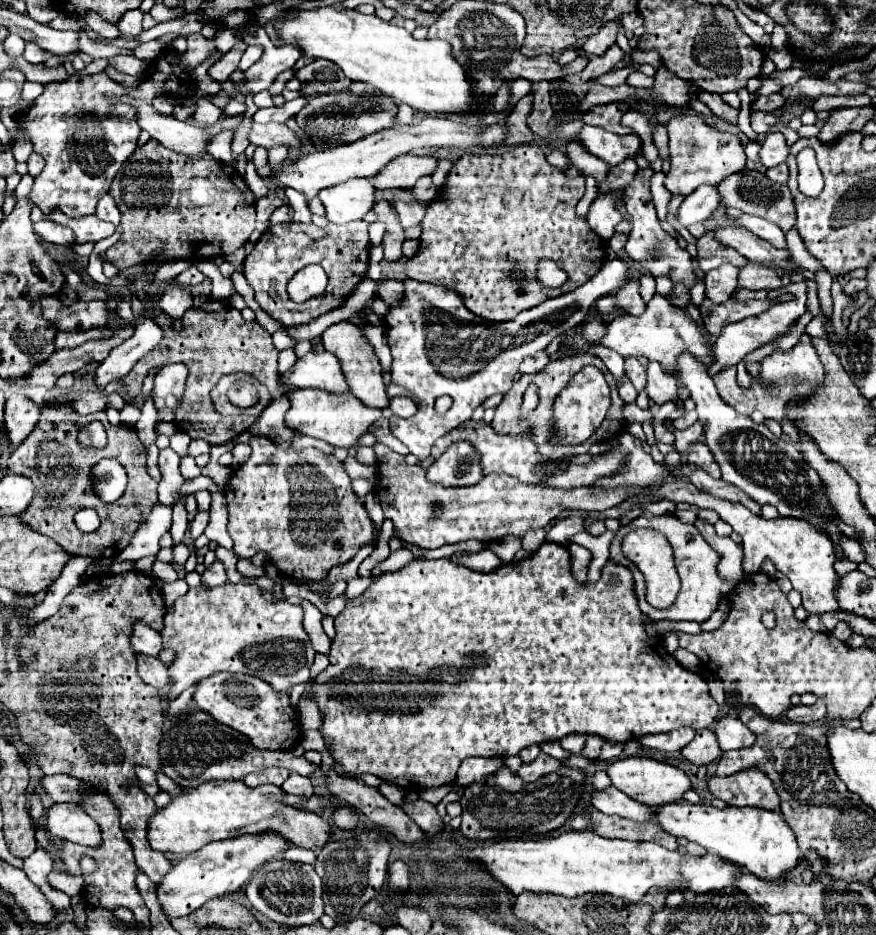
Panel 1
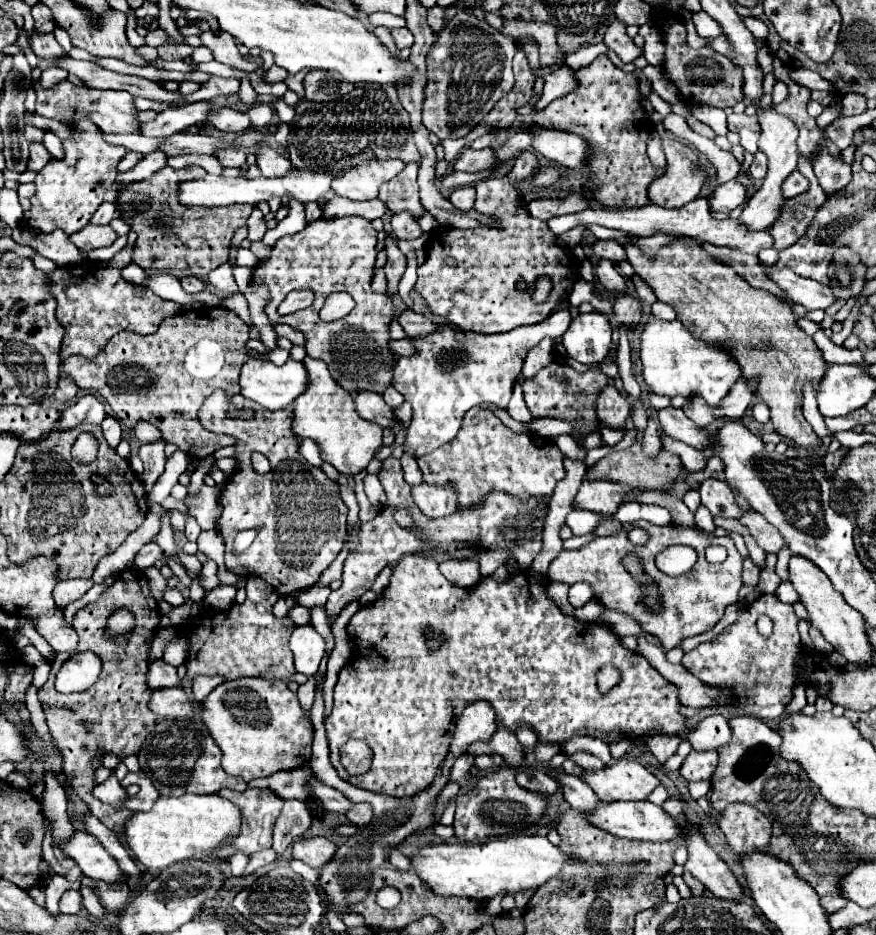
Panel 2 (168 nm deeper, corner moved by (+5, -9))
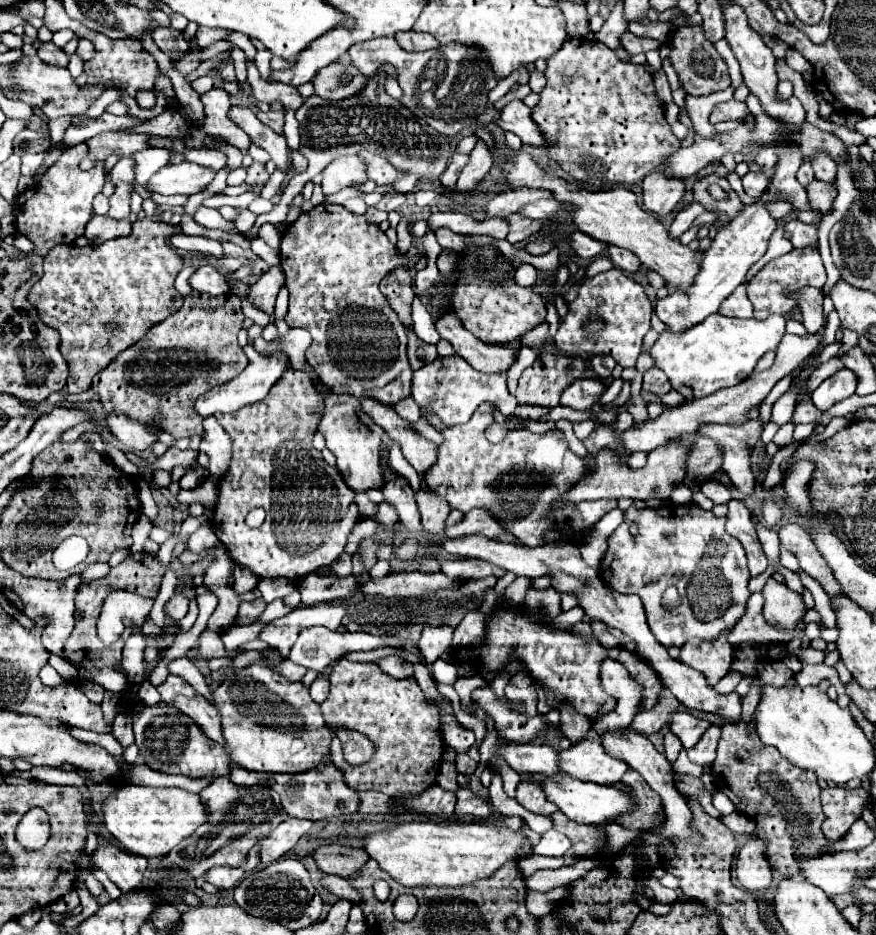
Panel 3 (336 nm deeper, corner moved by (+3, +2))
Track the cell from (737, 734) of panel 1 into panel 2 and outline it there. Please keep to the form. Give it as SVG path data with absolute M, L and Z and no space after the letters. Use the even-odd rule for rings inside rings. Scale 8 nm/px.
M709 716L695 724L685 738L693 750L717 750L717 746L725 746L731 740L731 730L723 716Z

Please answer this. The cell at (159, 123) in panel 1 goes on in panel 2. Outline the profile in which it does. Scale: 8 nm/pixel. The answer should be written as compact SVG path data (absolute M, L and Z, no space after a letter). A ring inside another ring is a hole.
M39 78L33 80L33 88L37 94L37 114L39 116L57 118L57 120L65 120L65 112L69 114L69 118L85 116L105 134L135 134L135 126L139 126L137 110L133 108L133 96L129 92L75 86L69 80L61 80L59 84L51 88L43 88Z

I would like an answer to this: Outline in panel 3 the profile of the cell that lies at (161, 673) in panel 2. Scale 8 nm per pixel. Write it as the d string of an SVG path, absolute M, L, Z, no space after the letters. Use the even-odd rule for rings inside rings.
M169 675L159 687L157 687L157 691L161 693L161 699L165 701L165 703L173 703L173 699L175 699L175 695L187 695L187 697L193 697L195 695L195 689L183 679L183 677L179 677L179 675Z

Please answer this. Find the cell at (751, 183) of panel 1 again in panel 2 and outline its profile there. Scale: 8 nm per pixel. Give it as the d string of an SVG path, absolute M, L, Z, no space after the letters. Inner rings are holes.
M799 154L797 167L809 179L810 188L805 194L789 198L787 210L783 210L783 218L779 218L779 222L775 222L775 226L771 230L767 230L769 234L773 234L777 250L785 250L785 248L793 246L799 238L803 238L809 222L815 216L815 210L819 210L819 206L823 206L827 200L827 196L819 188L811 162Z

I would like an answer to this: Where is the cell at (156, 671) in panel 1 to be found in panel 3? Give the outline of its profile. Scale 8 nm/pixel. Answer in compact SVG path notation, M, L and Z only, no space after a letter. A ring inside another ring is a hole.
M199 693L195 697L177 695L177 699L173 701L173 707L179 709L179 711L183 711L199 727L203 727L205 729L205 735L209 739L213 739L217 743L225 743L223 741L223 735L221 735L221 717L219 717L219 711L203 695L199 695Z

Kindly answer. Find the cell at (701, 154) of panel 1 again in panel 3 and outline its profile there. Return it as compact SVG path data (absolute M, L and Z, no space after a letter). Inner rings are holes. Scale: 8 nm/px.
M661 171L649 173L643 181L643 207L657 215L667 215L685 195L685 181L665 177Z

